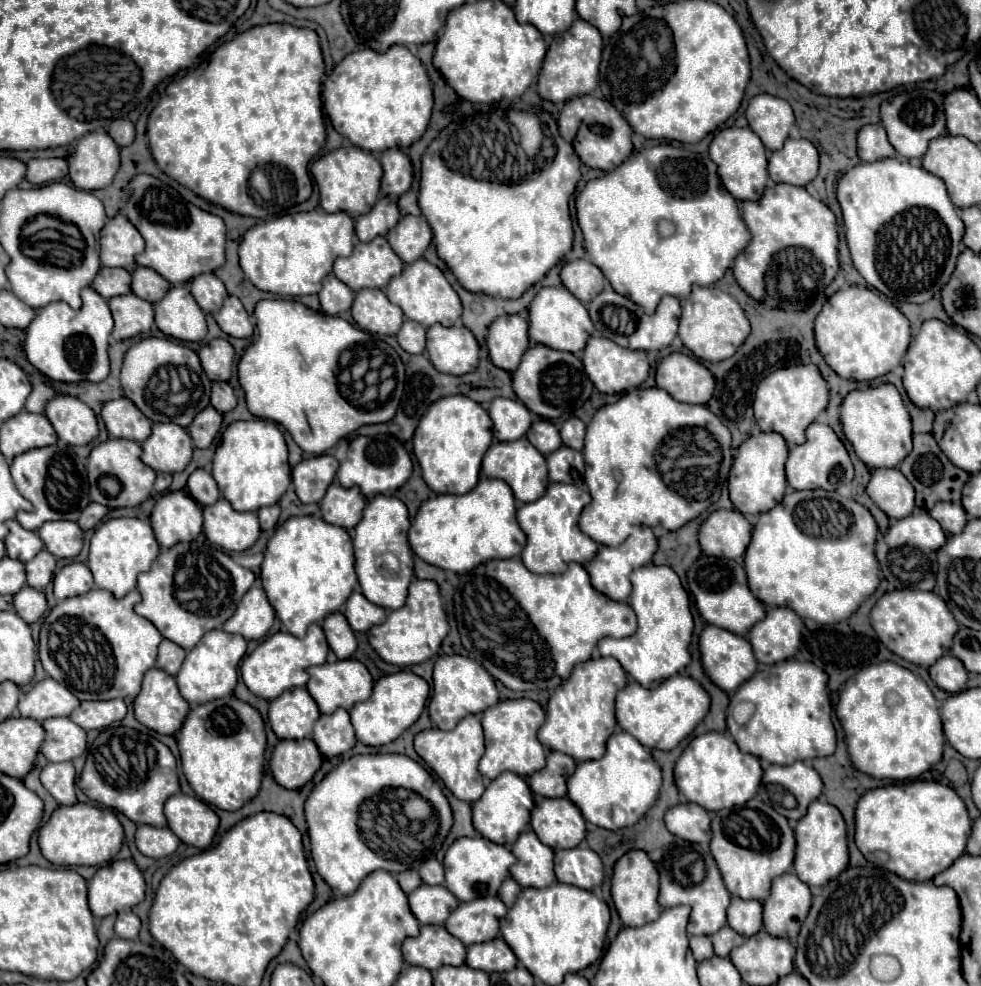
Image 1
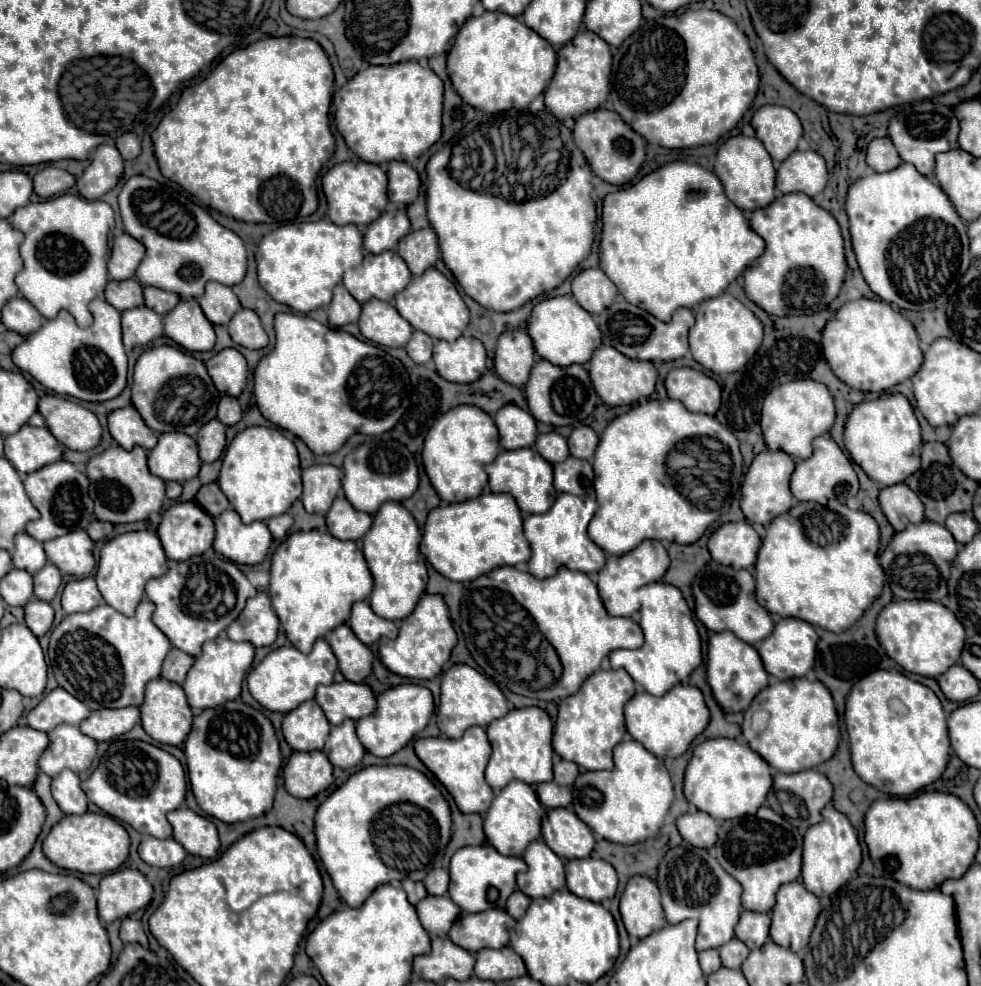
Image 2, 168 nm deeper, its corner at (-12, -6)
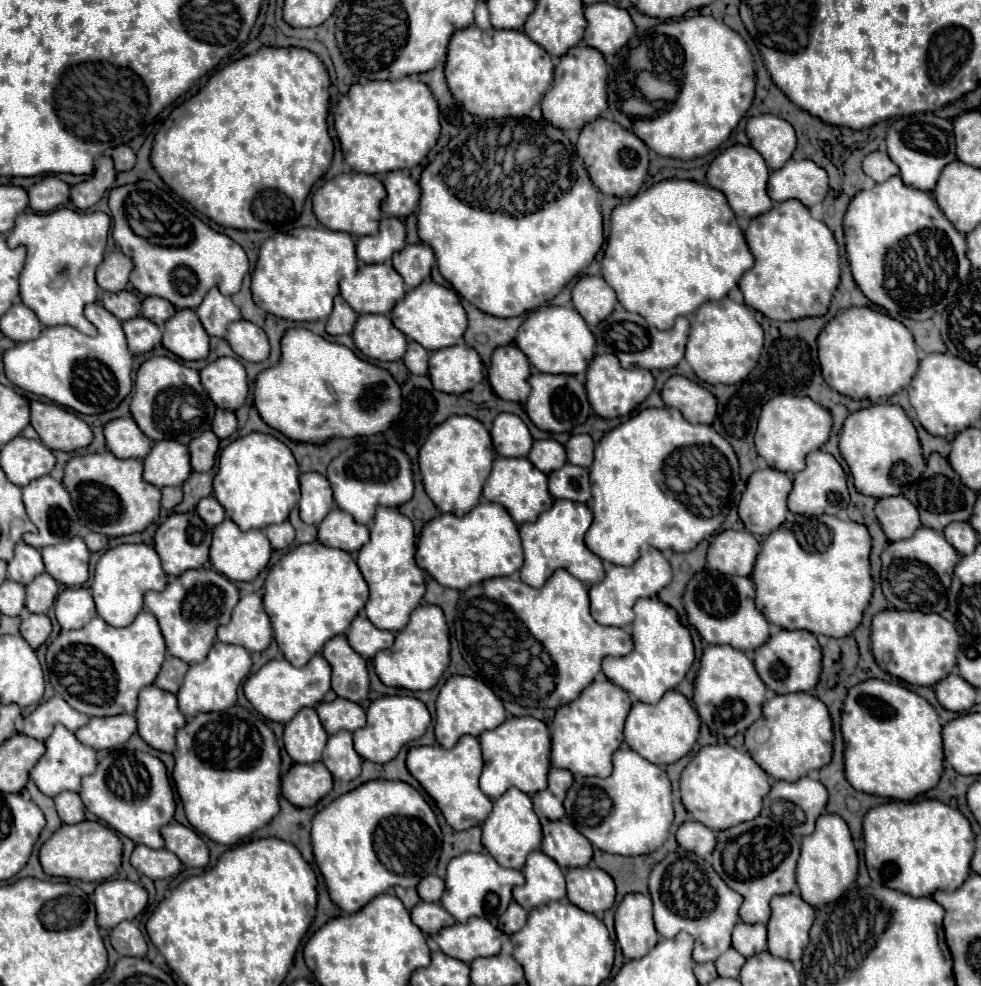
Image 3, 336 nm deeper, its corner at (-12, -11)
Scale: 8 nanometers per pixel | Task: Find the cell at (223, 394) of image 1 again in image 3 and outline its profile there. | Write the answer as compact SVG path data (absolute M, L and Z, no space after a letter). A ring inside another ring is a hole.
M219 408L215 412L215 418L213 418L213 426L211 428L213 428L213 432L219 438L227 438L227 436L231 436L237 430L237 418L235 418L233 412Z

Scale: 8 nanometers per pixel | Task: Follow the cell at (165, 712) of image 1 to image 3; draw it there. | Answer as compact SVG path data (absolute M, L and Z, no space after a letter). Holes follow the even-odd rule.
M155 684L143 688L135 718L139 736L151 748L161 752L175 750L175 734L185 726L185 716L177 708L177 696L173 692L165 692Z

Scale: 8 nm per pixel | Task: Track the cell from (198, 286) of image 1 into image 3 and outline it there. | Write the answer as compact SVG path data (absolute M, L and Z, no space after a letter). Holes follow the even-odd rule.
M209 290L201 306L195 310L203 328L209 336L225 336L227 324L239 320L239 308L233 304L231 298L223 296L219 290Z

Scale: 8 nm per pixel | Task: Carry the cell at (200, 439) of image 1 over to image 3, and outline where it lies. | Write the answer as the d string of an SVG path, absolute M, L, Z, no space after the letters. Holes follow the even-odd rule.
M205 430L199 438L193 438L189 444L191 452L191 468L195 472L209 472L215 464L215 456L219 450L219 438L213 430Z

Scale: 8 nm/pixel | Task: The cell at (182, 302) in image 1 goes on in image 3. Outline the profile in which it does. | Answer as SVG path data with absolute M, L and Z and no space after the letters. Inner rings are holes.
M177 310L163 326L163 346L183 360L201 360L209 354L209 334L193 310Z

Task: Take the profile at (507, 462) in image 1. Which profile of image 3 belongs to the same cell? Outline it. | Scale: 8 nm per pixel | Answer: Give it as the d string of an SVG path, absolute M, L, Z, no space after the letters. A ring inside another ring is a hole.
M497 456L493 462L493 470L483 486L483 496L489 502L497 502L505 506L517 524L537 520L541 512L547 512L553 506L553 496L547 490L547 474L535 468L527 458Z

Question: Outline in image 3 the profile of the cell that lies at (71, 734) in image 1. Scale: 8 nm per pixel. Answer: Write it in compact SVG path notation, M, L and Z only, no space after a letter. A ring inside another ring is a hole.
M57 724L57 728L53 730L53 734L45 740L47 752L41 756L41 760L35 764L35 768L31 770L31 780L37 784L37 788L41 788L41 792L45 792L47 796L57 796L63 790L73 790L79 792L81 788L81 778L89 776L95 772L97 766L97 756L95 750L81 744L73 732L69 732L65 726Z

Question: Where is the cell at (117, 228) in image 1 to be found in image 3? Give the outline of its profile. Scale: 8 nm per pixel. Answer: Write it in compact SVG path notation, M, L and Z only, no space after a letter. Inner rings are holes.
M109 252L97 270L97 284L103 290L119 292L125 290L129 284L129 274L133 272L133 260L123 252Z

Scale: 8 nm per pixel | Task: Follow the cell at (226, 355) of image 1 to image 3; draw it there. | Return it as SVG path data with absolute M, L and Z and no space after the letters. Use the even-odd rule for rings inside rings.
M217 358L201 372L201 384L209 392L211 400L225 410L235 412L247 398L247 374L237 358Z

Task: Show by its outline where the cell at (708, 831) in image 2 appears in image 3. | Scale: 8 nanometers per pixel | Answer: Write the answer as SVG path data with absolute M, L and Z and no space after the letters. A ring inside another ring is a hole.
M695 820L683 822L677 830L679 846L683 846L689 852L697 852L697 856L701 856L701 858L705 858L707 854L713 852L715 840L717 840L715 832Z

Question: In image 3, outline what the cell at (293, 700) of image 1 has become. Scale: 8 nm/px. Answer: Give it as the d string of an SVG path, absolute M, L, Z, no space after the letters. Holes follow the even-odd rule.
M303 708L289 724L285 724L283 742L293 762L309 764L321 760L321 752L327 742L327 732L315 708Z

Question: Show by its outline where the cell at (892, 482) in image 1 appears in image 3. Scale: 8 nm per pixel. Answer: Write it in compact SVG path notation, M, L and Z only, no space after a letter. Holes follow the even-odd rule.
M905 496L879 498L875 506L875 514L881 522L885 536L891 542L913 536L913 532L921 526L917 508Z

